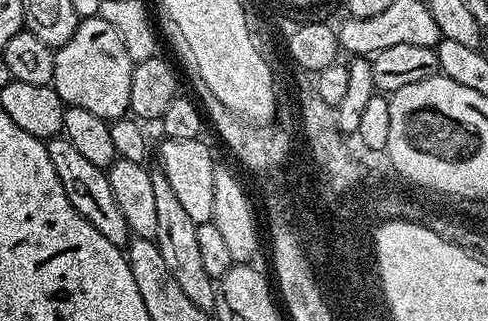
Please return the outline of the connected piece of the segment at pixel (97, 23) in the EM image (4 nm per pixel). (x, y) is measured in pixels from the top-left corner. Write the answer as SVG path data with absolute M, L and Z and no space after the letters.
M101 17L85 18L80 21L73 36L55 50L53 85L67 106L85 108L85 112L93 112L93 116L114 120L130 111L132 69L133 63L129 52L125 52L121 35Z

